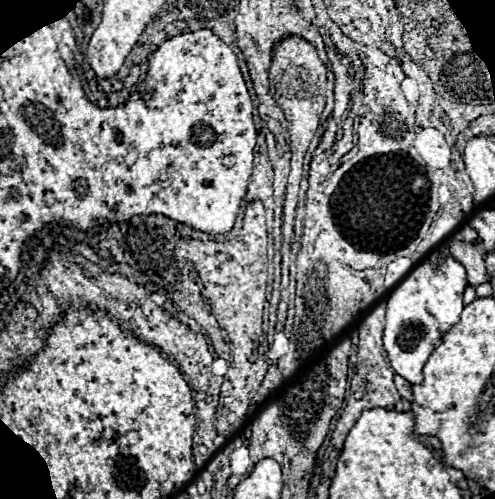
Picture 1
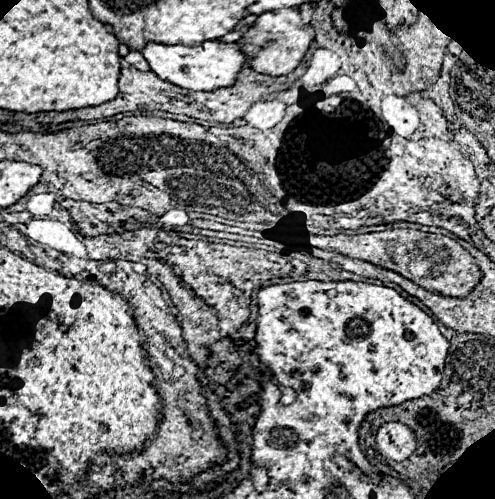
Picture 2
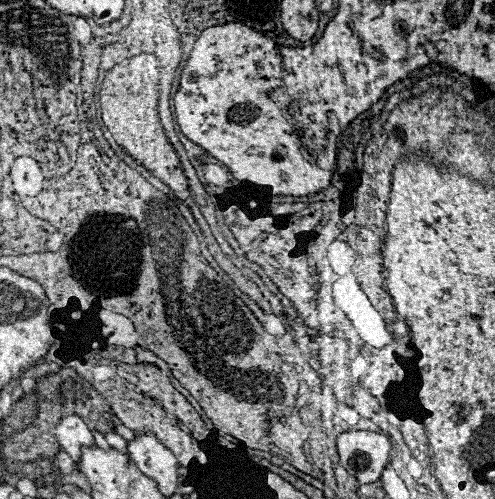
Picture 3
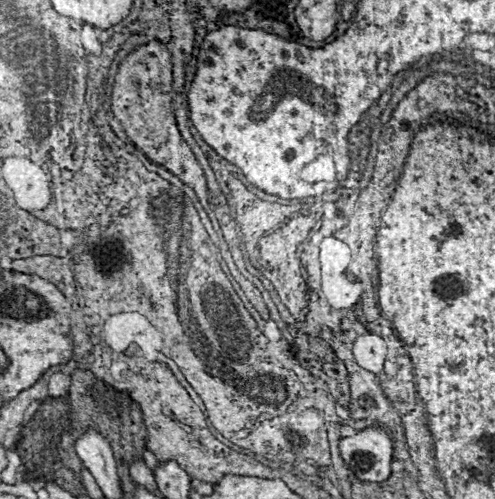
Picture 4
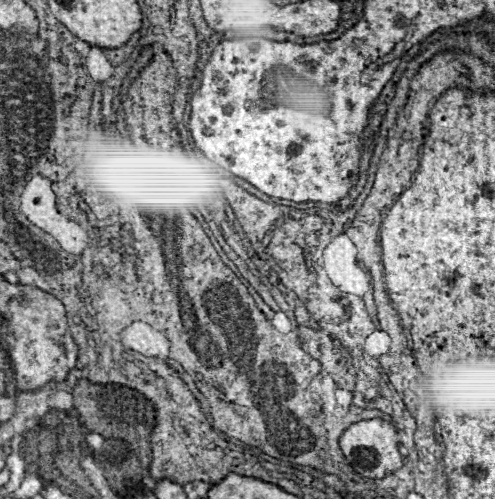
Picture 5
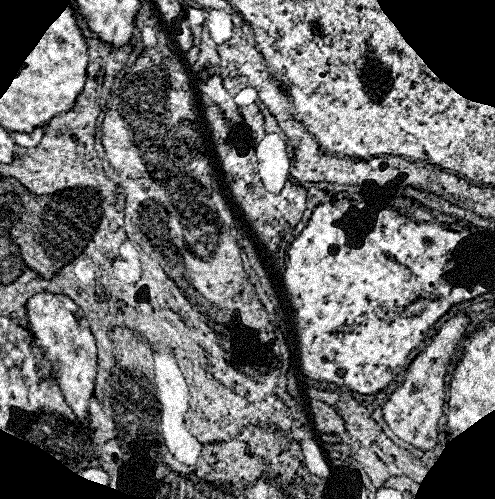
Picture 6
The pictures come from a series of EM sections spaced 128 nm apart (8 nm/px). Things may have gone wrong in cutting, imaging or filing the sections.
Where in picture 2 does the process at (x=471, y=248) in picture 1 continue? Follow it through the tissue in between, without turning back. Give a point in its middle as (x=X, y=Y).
(x=279, y=40)

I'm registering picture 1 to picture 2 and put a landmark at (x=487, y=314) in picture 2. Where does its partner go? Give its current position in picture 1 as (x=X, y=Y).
(x=253, y=6)

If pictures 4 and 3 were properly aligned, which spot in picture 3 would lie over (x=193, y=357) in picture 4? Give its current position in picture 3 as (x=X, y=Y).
(x=186, y=355)

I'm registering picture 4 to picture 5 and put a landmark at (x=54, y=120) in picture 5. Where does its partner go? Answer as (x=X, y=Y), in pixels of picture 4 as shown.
(x=56, y=116)

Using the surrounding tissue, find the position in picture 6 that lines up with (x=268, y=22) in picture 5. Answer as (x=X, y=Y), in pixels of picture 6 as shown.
(x=428, y=375)

